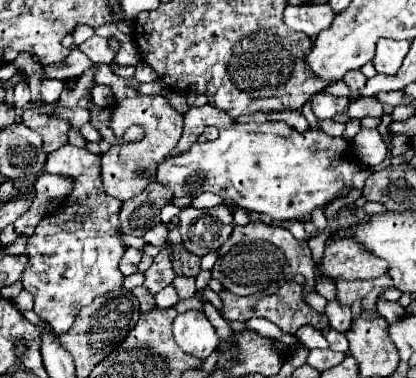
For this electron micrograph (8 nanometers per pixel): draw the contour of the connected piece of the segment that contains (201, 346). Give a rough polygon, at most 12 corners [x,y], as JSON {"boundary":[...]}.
{"boundary":[[200,310],[176,316],[176,344],[196,360],[218,348]]}

